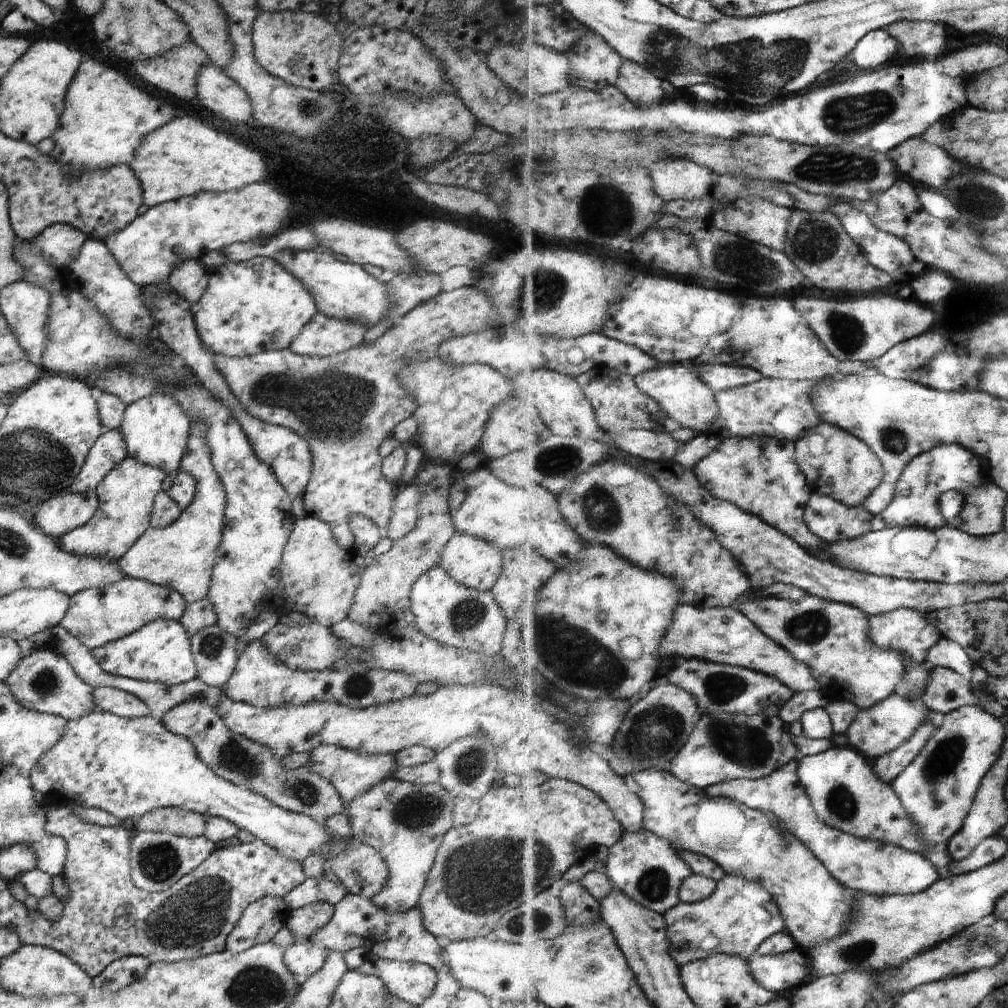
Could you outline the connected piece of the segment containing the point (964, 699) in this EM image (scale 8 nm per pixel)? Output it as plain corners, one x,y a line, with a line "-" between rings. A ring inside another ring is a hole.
944,667
934,668
920,699
944,716
965,706
979,704
971,681
962,673

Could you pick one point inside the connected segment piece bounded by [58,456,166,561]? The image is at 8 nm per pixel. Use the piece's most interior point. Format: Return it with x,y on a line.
126,496

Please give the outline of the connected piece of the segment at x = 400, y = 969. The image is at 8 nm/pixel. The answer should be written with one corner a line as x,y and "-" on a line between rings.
368,951
364,962
356,971
369,973
380,978
392,997
409,1002
415,1007
419,1007
432,994
437,983
437,972
427,963
407,959
391,961
389,958
382,958
378,952
371,953

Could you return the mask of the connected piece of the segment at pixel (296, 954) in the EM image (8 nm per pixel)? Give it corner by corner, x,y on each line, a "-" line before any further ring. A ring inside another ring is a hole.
308,939
296,940
293,946
285,949
283,961
294,975
296,983
302,984
324,966
328,951
330,950
320,948

